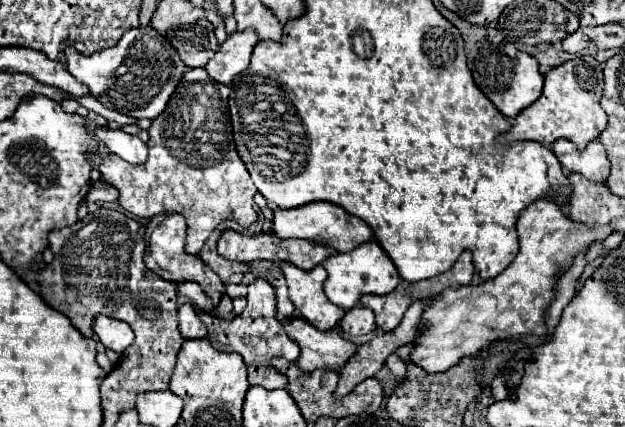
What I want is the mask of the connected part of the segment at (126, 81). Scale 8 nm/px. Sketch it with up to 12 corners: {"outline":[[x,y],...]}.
{"outline":[[148,26],[66,68],[106,108],[154,120],[186,66]]}

